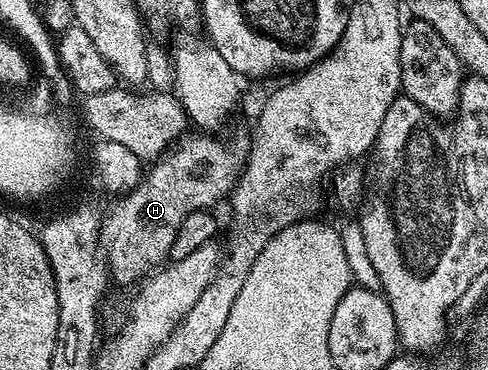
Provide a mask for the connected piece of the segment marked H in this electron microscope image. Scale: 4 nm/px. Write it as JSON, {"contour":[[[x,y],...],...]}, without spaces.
{"contour":[[[188,132],[183,135],[182,138],[179,139],[178,142],[175,143],[174,146],[171,147],[170,150],[167,151],[166,154],[162,155],[154,163],[155,166],[151,171],[149,169],[142,175],[142,178],[139,181],[139,185],[135,187],[134,190],[130,190],[127,193],[124,193],[119,203],[116,204],[115,207],[112,208],[108,214],[105,214],[105,217],[101,222],[101,242],[105,247],[105,261],[107,264],[107,268],[112,279],[115,278],[119,282],[136,282],[136,284],[142,283],[144,279],[148,277],[152,272],[160,269],[168,261],[171,249],[173,248],[173,240],[177,240],[177,232],[181,228],[181,224],[185,224],[185,218],[192,214],[193,212],[197,212],[198,210],[211,210],[215,208],[215,205],[218,204],[219,201],[226,199],[228,195],[230,195],[231,191],[235,189],[236,182],[239,181],[239,175],[243,173],[245,169],[245,163],[247,161],[247,154],[249,151],[249,142],[246,137],[243,138],[235,138],[231,143],[222,142],[221,139],[215,138],[214,133],[211,132],[195,132],[199,134],[194,134],[194,132]]]}

